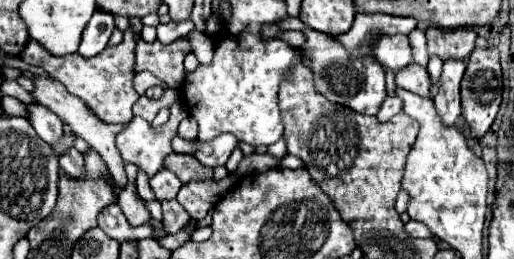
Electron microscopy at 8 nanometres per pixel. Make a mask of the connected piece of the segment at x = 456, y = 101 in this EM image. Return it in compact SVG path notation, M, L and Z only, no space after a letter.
M450 58L444 62L444 70L438 80L438 92L434 96L434 104L444 124L450 124L450 126L454 126L456 118L462 114L460 112L460 80L464 70L466 70L464 60Z

